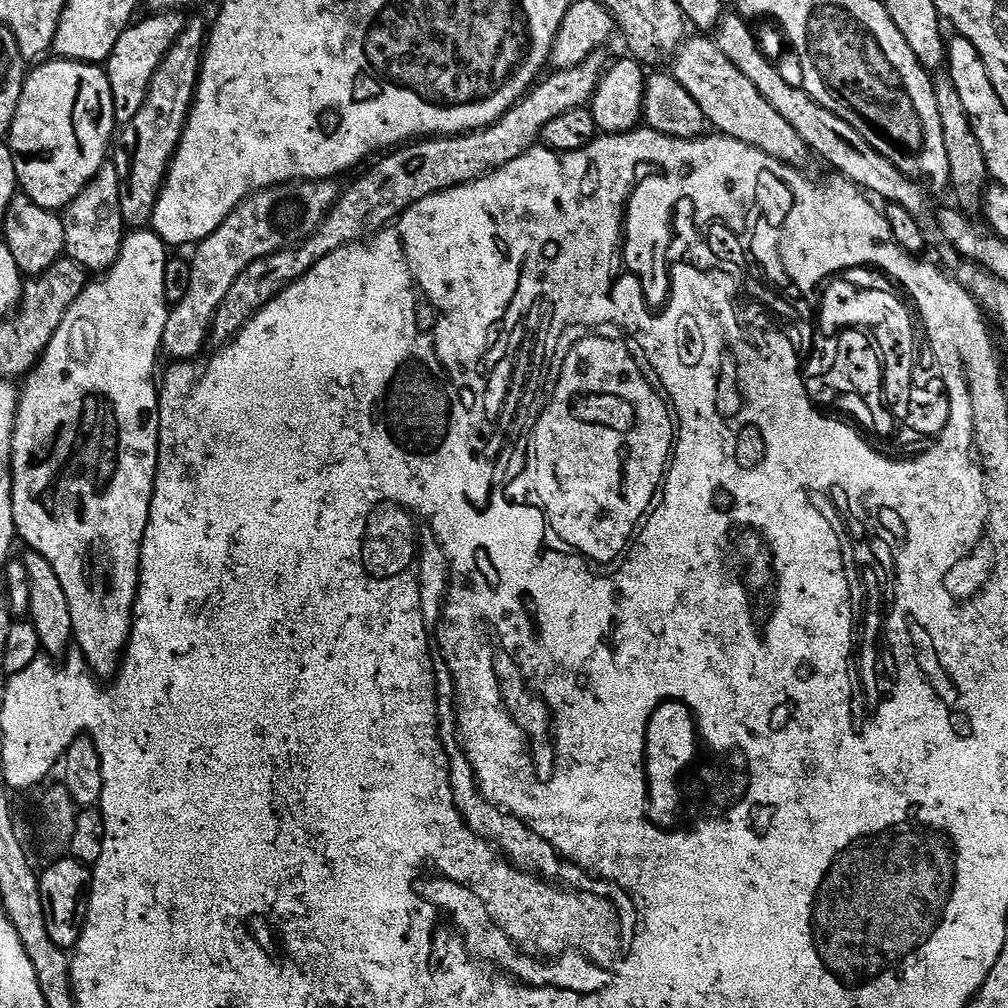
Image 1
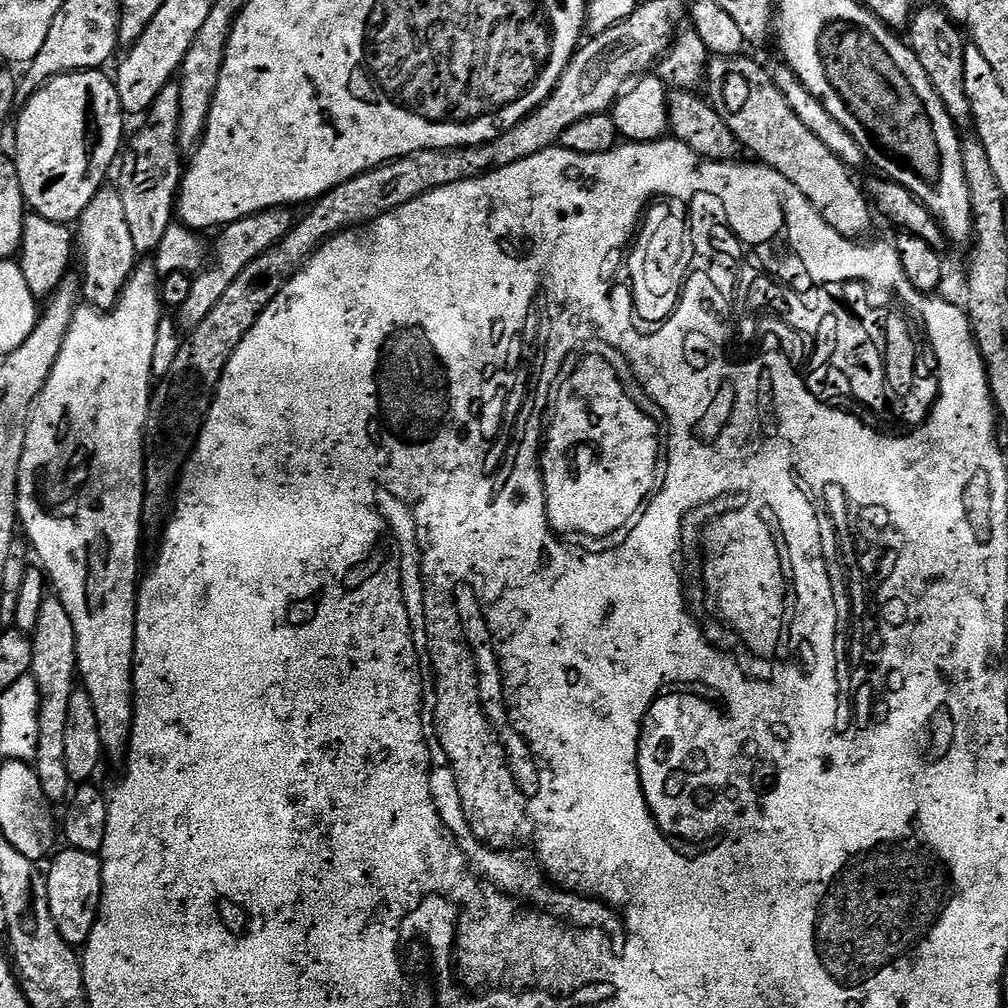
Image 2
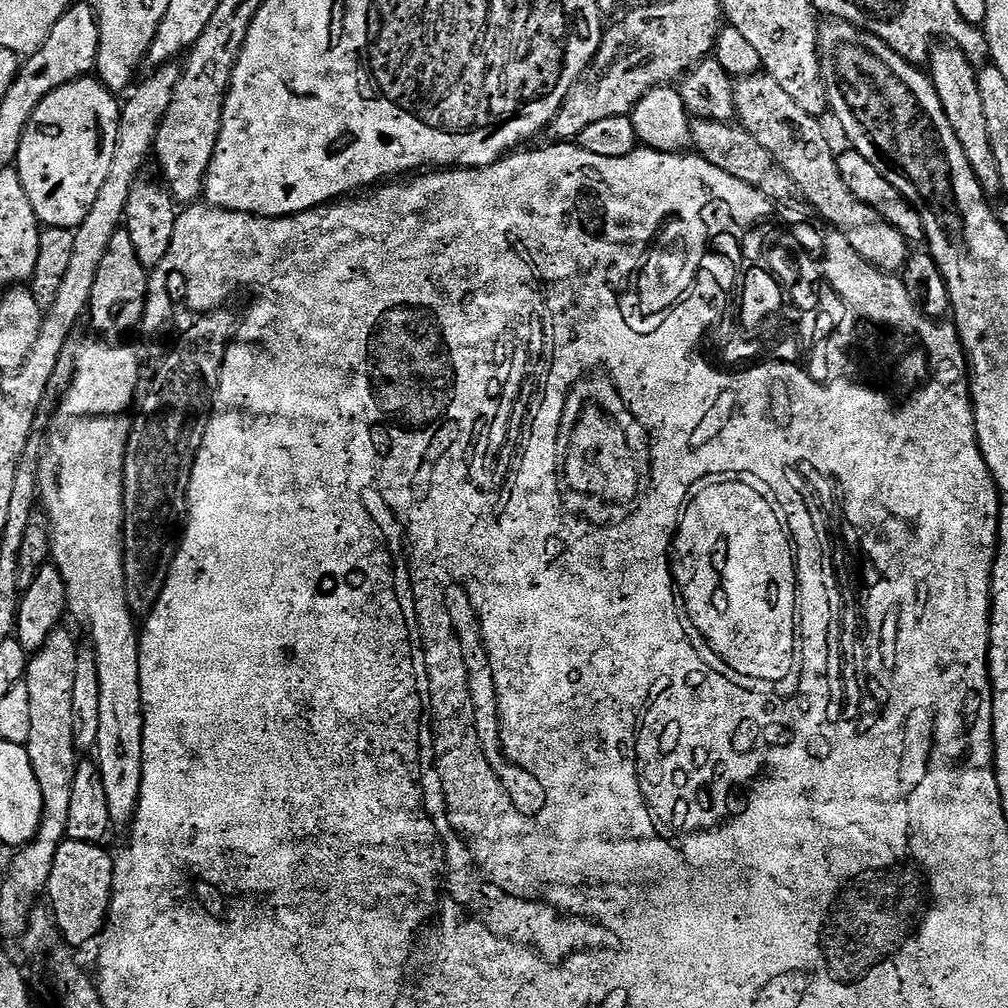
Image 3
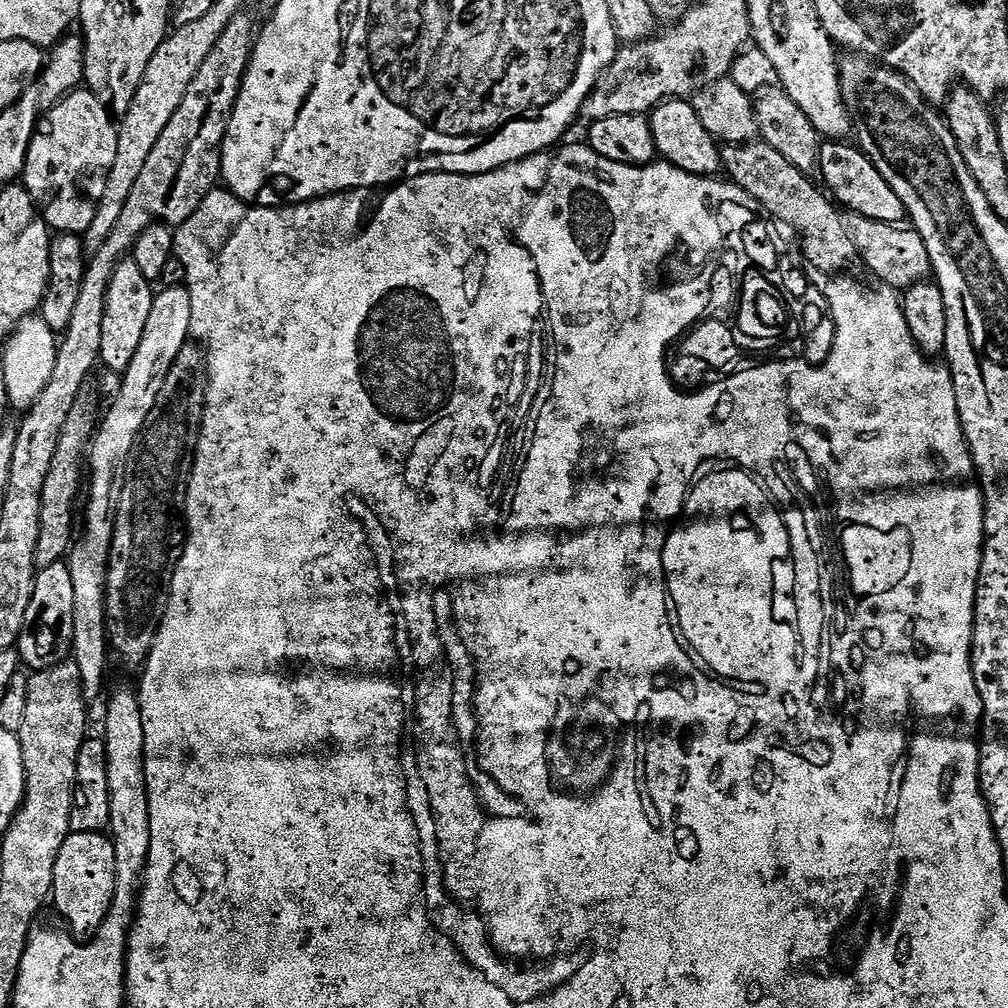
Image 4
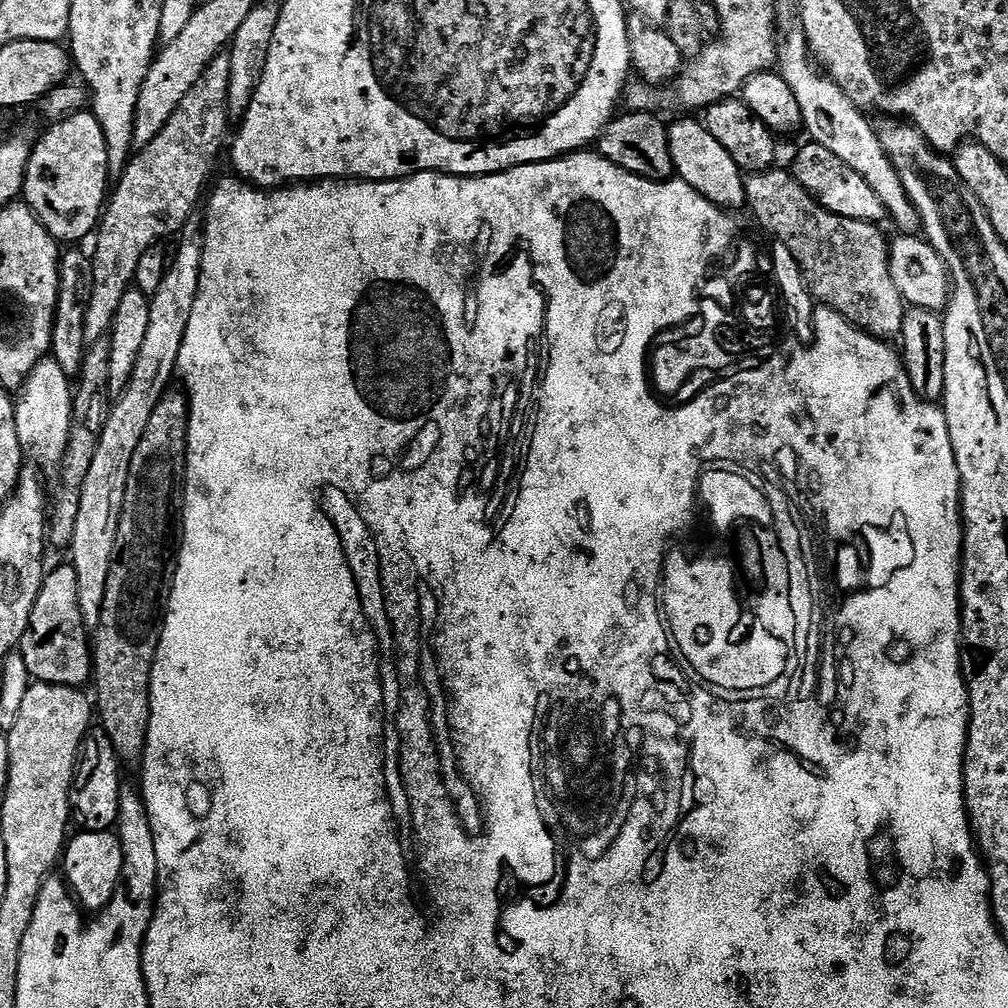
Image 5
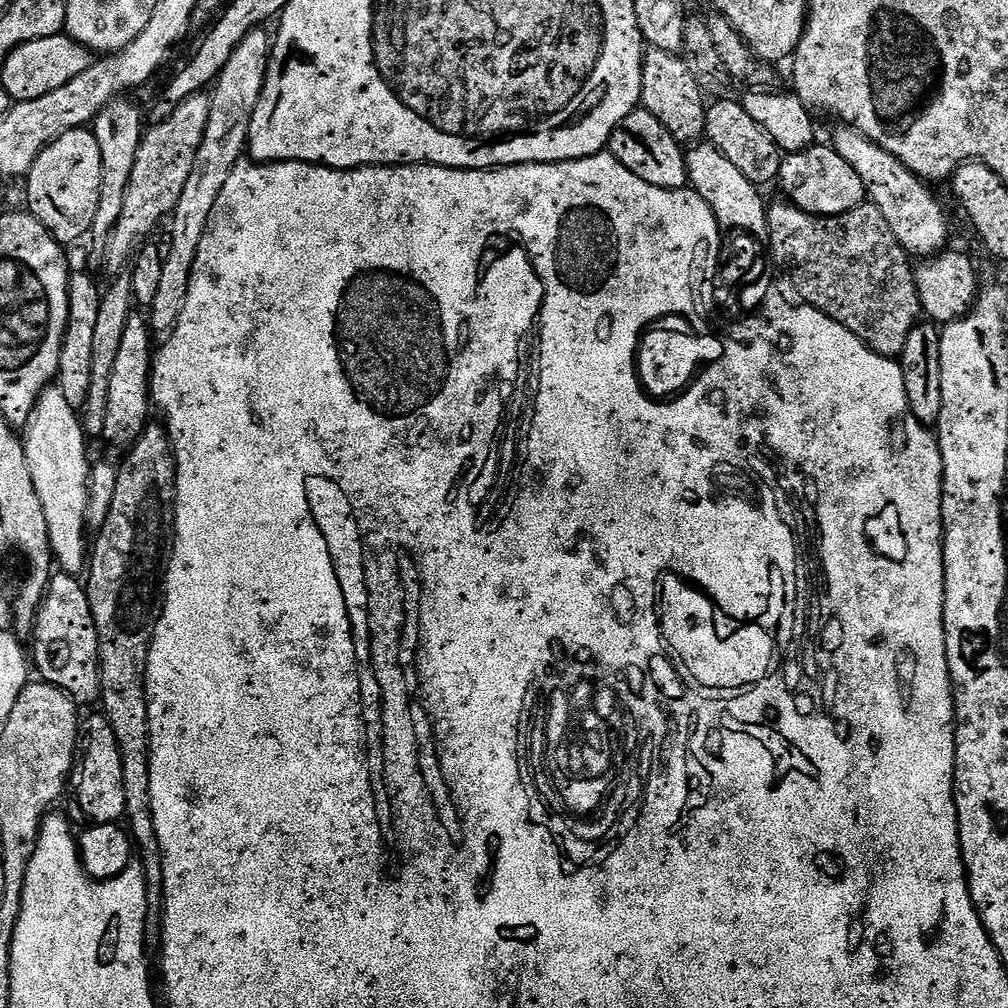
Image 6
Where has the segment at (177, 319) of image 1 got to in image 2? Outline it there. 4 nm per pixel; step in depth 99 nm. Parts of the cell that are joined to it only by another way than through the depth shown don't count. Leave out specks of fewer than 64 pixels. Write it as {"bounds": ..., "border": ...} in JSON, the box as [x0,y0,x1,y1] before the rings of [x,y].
{"bounds":[178,207,294,330],"border":[[[287,207],[268,208],[265,212],[257,212],[255,216],[247,216],[238,222],[227,225],[217,235],[221,236],[216,240],[216,253],[213,256],[211,253],[210,263],[207,267],[192,276],[190,298],[186,298],[186,302],[182,302],[182,306],[178,310],[180,324],[184,330],[196,328],[198,322],[202,322],[202,318],[206,318],[206,314],[210,314],[210,310],[214,310],[218,298],[222,298],[222,294],[226,294],[226,286],[230,286],[230,282],[234,282],[234,278],[238,278],[238,274],[242,274],[246,265],[254,262],[254,258],[258,258],[263,252],[270,251],[294,227],[294,219],[292,220],[292,216],[288,212],[291,211]]]}

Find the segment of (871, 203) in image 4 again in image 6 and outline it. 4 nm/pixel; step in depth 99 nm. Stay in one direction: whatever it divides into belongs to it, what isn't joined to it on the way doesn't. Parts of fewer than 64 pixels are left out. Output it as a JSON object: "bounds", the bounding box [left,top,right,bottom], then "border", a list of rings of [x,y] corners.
{"bounds":[778,146,865,216],"border":[[[813,146],[807,148],[805,152],[793,152],[785,155],[780,162],[778,185],[780,184],[781,190],[788,195],[785,196],[787,203],[808,212],[811,216],[841,216],[865,203],[862,178],[858,178],[858,170],[854,170],[854,166],[850,166],[850,162],[846,162],[846,158],[842,158],[842,154],[838,154],[835,148],[820,147]]]}

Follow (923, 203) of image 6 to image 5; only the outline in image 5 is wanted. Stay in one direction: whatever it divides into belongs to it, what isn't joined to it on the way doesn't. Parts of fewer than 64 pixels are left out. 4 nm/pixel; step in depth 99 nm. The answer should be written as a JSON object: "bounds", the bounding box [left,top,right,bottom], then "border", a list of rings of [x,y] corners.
{"bounds":[778,26,921,234],"border":[[[793,26],[788,33],[783,33],[778,44],[778,71],[783,76],[786,86],[794,90],[794,98],[798,98],[798,106],[804,119],[803,131],[808,131],[811,143],[826,146],[830,154],[838,154],[842,162],[850,166],[850,170],[858,170],[862,178],[866,178],[870,190],[878,194],[887,219],[896,223],[896,232],[900,234],[916,234],[921,231],[920,215],[906,194],[906,186],[902,186],[902,178],[892,165],[892,160],[882,142],[880,133],[863,116],[861,105],[852,101],[831,76],[825,74],[814,63],[814,57],[808,49],[808,39],[804,37],[804,29]]]}

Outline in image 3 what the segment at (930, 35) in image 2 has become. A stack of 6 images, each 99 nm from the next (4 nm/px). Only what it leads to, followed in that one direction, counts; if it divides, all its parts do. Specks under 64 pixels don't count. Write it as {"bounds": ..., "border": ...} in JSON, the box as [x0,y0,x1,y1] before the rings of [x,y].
{"bounds":[926,42,1001,198],"border":[[[940,42],[928,53],[926,72],[942,102],[946,122],[950,122],[950,130],[954,130],[954,138],[958,138],[958,146],[962,146],[966,162],[970,162],[984,195],[989,198],[1001,195],[1000,171],[994,158],[994,146],[990,142],[990,126],[986,126],[986,110],[982,107],[982,96],[976,81],[977,69],[955,44]]]}

